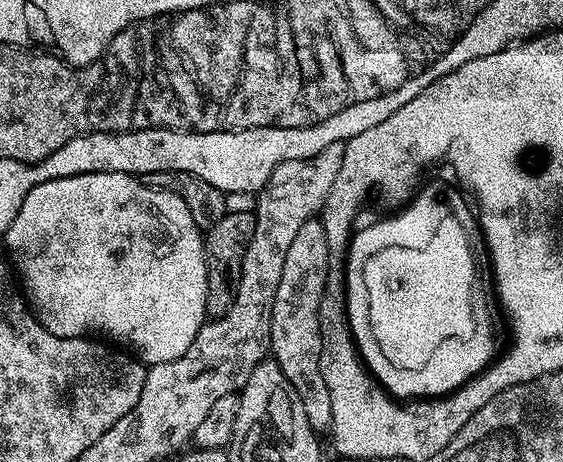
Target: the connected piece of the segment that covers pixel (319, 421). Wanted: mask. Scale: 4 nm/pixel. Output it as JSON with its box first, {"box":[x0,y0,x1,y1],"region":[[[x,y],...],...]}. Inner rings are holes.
{"box":[270,218,331,434],"region":[[[313,218],[298,230],[290,250],[286,250],[286,263],[282,265],[282,279],[274,294],[272,321],[270,322],[271,359],[278,362],[282,374],[286,374],[290,386],[302,398],[306,418],[318,434],[331,429],[330,392],[326,390],[326,378],[322,378],[322,326],[320,306],[330,266],[330,246],[326,242],[324,221]]]}

